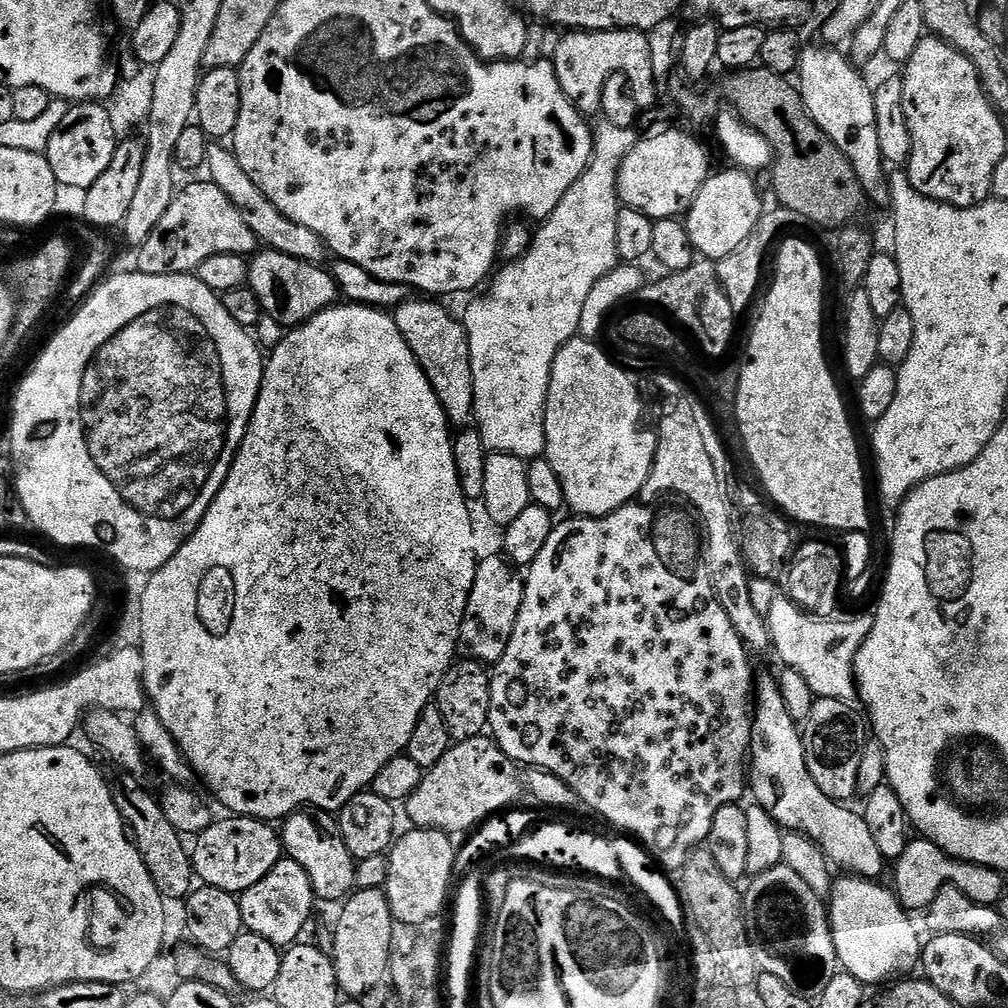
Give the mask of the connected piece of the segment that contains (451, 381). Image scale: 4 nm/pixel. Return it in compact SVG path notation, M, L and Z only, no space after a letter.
M409 298L395 309L398 330L402 330L406 346L414 350L418 366L422 366L430 386L434 386L434 394L438 396L438 402L442 402L449 425L467 425L474 416L474 374L470 370L470 346L464 325L440 305L443 303L432 298L416 299L420 300Z

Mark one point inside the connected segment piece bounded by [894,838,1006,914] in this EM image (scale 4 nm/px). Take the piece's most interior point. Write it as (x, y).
(923, 869)

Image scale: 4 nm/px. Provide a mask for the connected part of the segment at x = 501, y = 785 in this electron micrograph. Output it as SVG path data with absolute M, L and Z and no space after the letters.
M487 735L453 743L448 753L438 758L438 762L434 762L434 766L425 771L418 786L408 795L406 807L409 818L413 820L411 823L417 828L436 828L439 832L449 834L464 832L475 824L483 825L489 818L503 813L500 812L503 808L511 809L511 804L519 798L520 792L522 796L522 776L516 771L517 765L498 747L496 741Z

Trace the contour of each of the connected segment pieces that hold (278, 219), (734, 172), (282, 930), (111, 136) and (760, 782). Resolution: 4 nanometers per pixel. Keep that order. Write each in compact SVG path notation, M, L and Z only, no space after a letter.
M220 142L213 143L207 149L207 170L209 172L207 175L212 183L218 186L218 190L222 190L222 194L226 194L226 198L230 198L230 202L234 202L238 210L242 210L242 218L246 218L246 226L254 230L257 241L265 249L304 260L308 264L320 264L323 261L323 256L326 256L326 246L322 238L318 238L314 230L309 230L306 226L298 226L298 222L286 218L286 214L282 214L282 210L278 210L278 206L274 206L274 202L270 202L270 198L266 198L266 194L262 194L258 186L254 186L250 174L242 170L236 153L231 147Z
M735 166L729 169L729 172L713 171L709 175L686 213L690 242L703 259L713 262L726 258L726 254L734 254L734 250L754 234L754 226L758 226L766 211L755 182L748 177L751 175Z
M281 858L262 878L262 882L254 882L250 890L239 893L240 909L242 910L242 922L245 929L254 934L262 934L266 942L274 942L274 946L284 950L297 943L312 916L312 904L314 905L314 893L310 886L310 878L306 878L306 870L298 866L298 862L287 858Z
M73 103L69 113L59 123L58 130L51 135L46 151L57 185L61 189L80 188L79 190L94 186L94 182L106 174L106 166L110 166L110 158L114 158L117 143L116 122L103 103Z
M764 676L755 681L754 684L754 715L752 717L752 747L750 749L750 792L756 795L755 803L762 810L766 810L770 814L770 818L774 818L774 822L789 833L800 833L807 836L824 852L829 861L838 869L845 868L843 871L848 874L855 874L865 878L880 878L886 867L886 861L882 850L878 850L878 846L874 843L874 837L870 835L870 826L864 821L863 815L859 811L851 812L848 806L843 803L826 798L826 794L822 794L822 790L818 790L818 786L814 783L814 778L810 778L810 770L806 770L806 750L804 749L804 738L802 735L801 725L794 718L790 718L790 712L786 710L786 704L782 702L782 690L780 689L777 677Z

